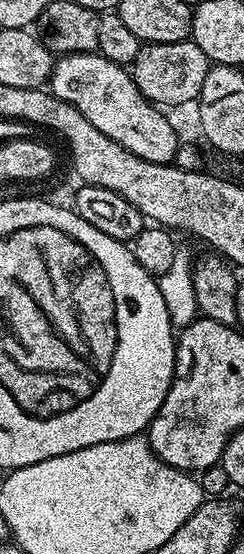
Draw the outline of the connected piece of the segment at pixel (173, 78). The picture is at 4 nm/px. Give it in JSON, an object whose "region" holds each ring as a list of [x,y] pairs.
{"region":[[[191,38],[165,43],[141,42],[138,57],[134,57],[130,65],[130,74],[137,92],[143,98],[169,109],[168,107],[180,107],[183,103],[195,104],[199,100],[209,66],[206,53],[202,53],[202,49],[198,49]]]}

